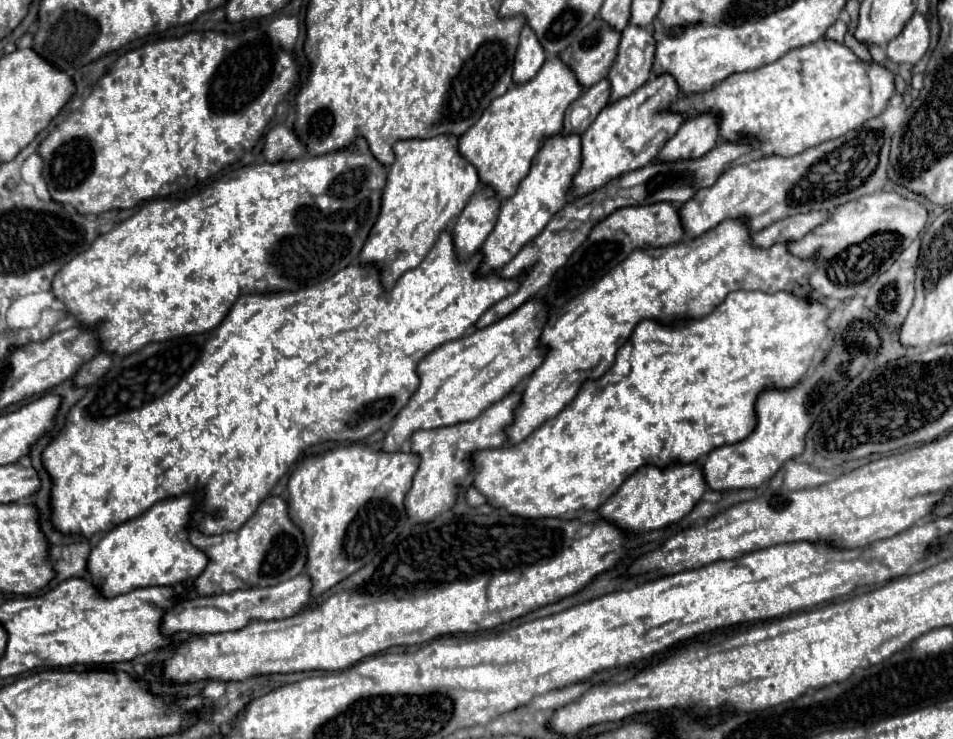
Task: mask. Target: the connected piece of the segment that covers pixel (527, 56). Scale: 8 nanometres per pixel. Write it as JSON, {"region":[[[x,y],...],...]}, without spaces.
{"region":[[[523,27],[521,31],[521,39],[519,39],[519,47],[515,53],[515,61],[513,61],[513,83],[521,85],[531,81],[537,71],[541,69],[541,65],[545,63],[547,55],[543,51],[543,47],[539,47],[539,41],[535,39],[535,33],[531,31],[531,27]]]}

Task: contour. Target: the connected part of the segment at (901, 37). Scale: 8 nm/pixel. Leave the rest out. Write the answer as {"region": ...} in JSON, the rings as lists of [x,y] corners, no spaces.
{"region":[[[919,13],[911,17],[905,29],[887,45],[887,59],[893,65],[917,65],[929,49],[929,25]]]}

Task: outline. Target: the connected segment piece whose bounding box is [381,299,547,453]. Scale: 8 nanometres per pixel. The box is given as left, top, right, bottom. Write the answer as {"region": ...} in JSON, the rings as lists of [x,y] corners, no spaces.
{"region":[[[531,299],[501,321],[431,351],[417,365],[421,383],[411,395],[407,407],[397,413],[391,429],[385,433],[381,451],[401,451],[405,439],[419,429],[437,429],[473,421],[489,405],[501,401],[505,395],[517,389],[521,381],[529,377],[543,361],[543,349],[537,341],[545,323],[547,307]]]}

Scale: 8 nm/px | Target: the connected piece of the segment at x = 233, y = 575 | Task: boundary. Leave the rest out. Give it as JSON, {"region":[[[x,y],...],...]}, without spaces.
{"region":[[[269,495],[257,507],[257,511],[239,531],[223,535],[203,535],[193,529],[189,531],[189,541],[209,559],[203,573],[195,579],[197,595],[221,595],[237,589],[277,585],[301,575],[307,559],[303,533],[291,523],[287,515],[287,501],[273,495]]]}

